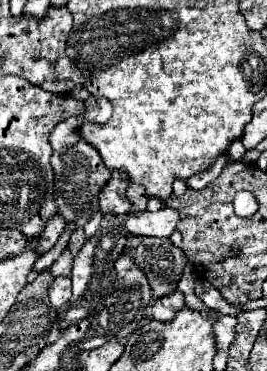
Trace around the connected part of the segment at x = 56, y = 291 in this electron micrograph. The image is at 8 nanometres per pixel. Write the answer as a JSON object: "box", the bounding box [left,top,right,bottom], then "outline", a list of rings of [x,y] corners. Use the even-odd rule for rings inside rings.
{"box":[48,276,72,308],"outline":[[[58,276],[58,278],[54,278],[54,282],[52,282],[50,290],[48,290],[50,302],[52,302],[56,308],[60,308],[60,306],[64,306],[64,304],[70,300],[70,296],[72,296],[72,292],[70,292],[70,278],[68,278],[68,276]]]}

